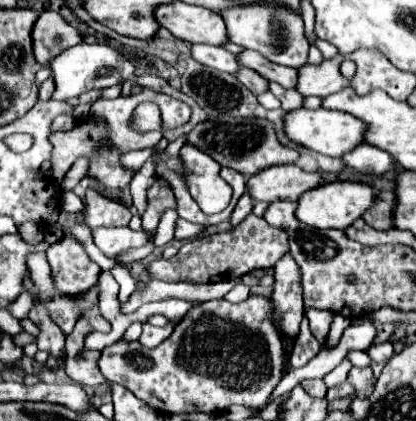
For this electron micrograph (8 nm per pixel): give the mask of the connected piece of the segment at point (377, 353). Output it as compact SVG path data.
M373 342L365 352L369 354L369 358L373 362L385 362L385 360L389 360L393 356L393 344L391 342L381 342L381 344Z

